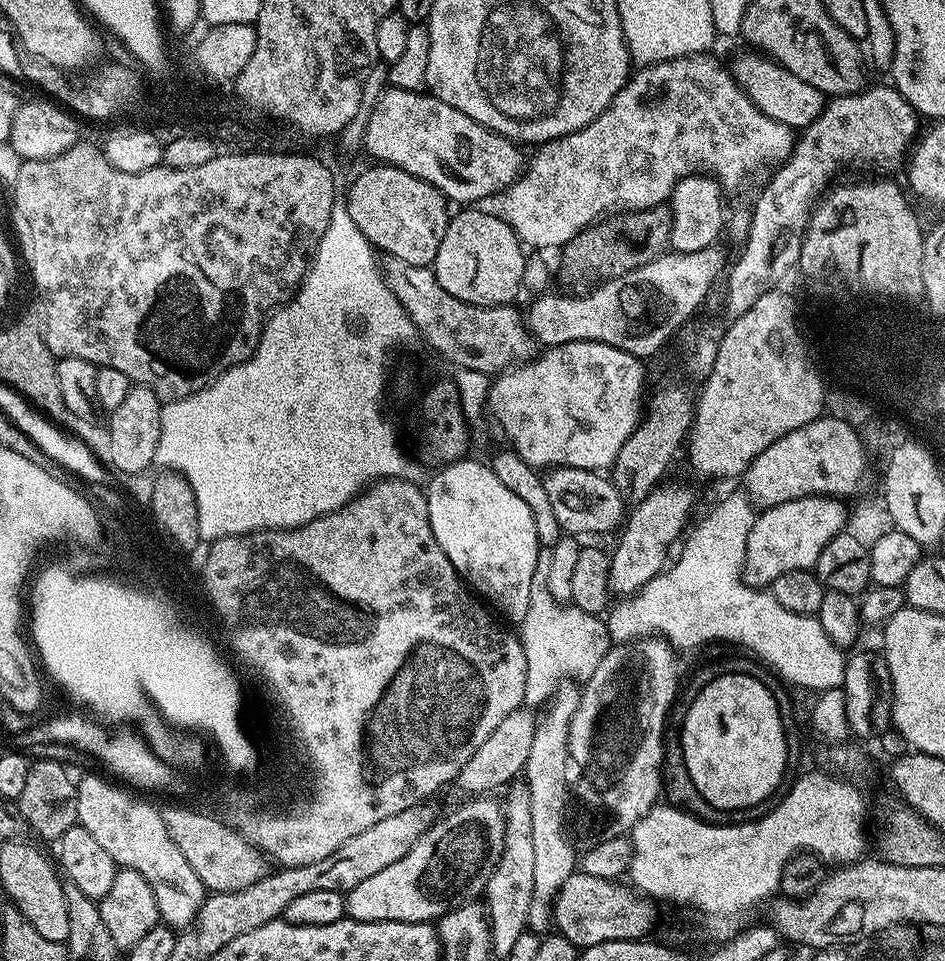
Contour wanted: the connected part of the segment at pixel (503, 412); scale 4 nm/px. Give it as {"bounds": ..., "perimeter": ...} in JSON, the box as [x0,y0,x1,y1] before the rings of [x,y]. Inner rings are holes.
{"bounds":[486,340,646,472],"perimeter":[[[579,340],[569,344],[554,344],[545,347],[543,351],[507,370],[501,371],[497,380],[493,379],[488,385],[488,403],[486,405],[490,416],[500,423],[504,436],[509,440],[511,451],[516,452],[527,462],[531,468],[537,470],[551,470],[554,468],[577,468],[578,470],[590,470],[600,472],[611,469],[613,462],[618,458],[618,450],[622,450],[622,442],[634,434],[634,430],[640,425],[642,409],[646,404],[646,392],[644,396],[644,364],[641,357],[630,354],[626,350],[618,350],[609,344],[594,342],[593,340]]]}

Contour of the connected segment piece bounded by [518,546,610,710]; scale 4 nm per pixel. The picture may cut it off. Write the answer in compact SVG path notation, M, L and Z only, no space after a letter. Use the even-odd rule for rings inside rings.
M541 547L538 566L534 570L534 586L530 590L530 610L518 628L520 641L526 650L524 704L532 710L547 705L560 684L592 676L610 647L607 626L600 616L586 614L571 603L559 604L550 594L546 578L550 574L551 557L552 548Z

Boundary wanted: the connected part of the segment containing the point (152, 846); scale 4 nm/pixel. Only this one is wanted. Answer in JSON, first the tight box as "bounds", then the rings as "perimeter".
{"bounds":[76,776,206,930],"perimeter":[[[84,776],[79,777],[76,786],[76,797],[78,798],[78,818],[79,827],[90,830],[90,835],[102,845],[102,850],[114,858],[114,862],[120,868],[138,870],[146,882],[150,882],[150,890],[154,890],[154,902],[160,911],[160,920],[173,930],[183,930],[192,923],[192,919],[198,914],[206,895],[204,883],[194,874],[194,869],[190,867],[190,862],[182,855],[182,850],[174,846],[173,839],[166,832],[166,822],[162,822],[162,814],[157,805],[152,805],[151,799],[129,790],[125,785],[115,779],[104,776]]]}

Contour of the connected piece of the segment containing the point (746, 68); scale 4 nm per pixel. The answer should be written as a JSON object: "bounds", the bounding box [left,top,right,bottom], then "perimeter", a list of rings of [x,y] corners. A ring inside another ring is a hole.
{"bounds":[730,50,826,130],"perimeter":[[[747,50],[741,56],[730,60],[732,77],[740,84],[745,94],[766,114],[766,118],[774,118],[774,122],[782,122],[787,128],[802,130],[822,114],[826,97],[818,86],[810,86],[810,82],[802,82],[798,74],[790,74],[777,60],[764,55],[759,50]]]}

